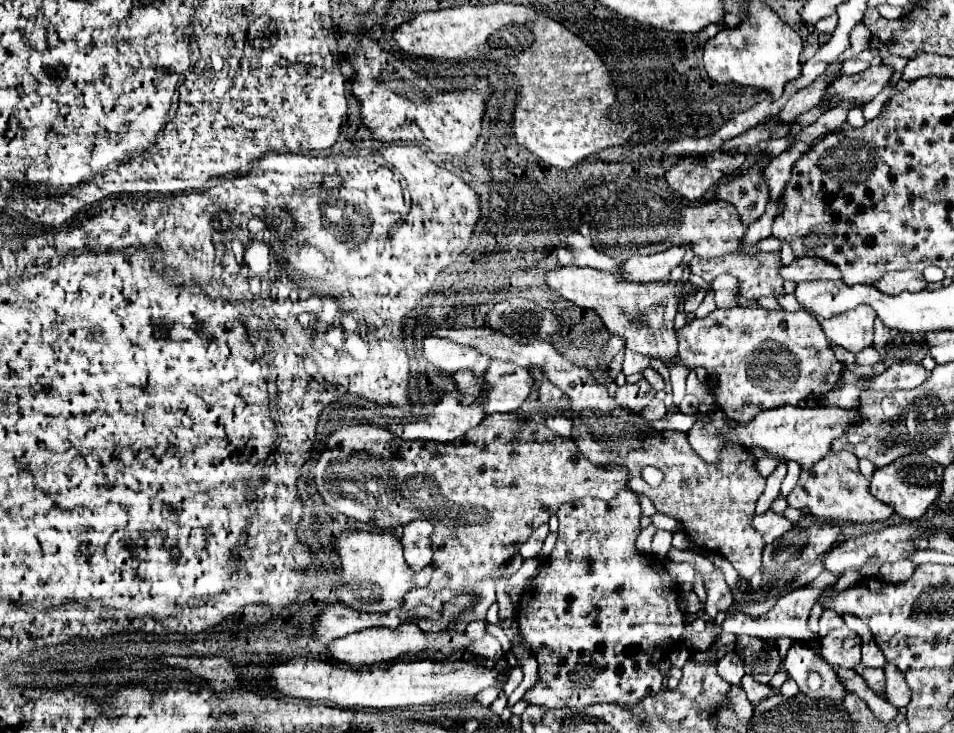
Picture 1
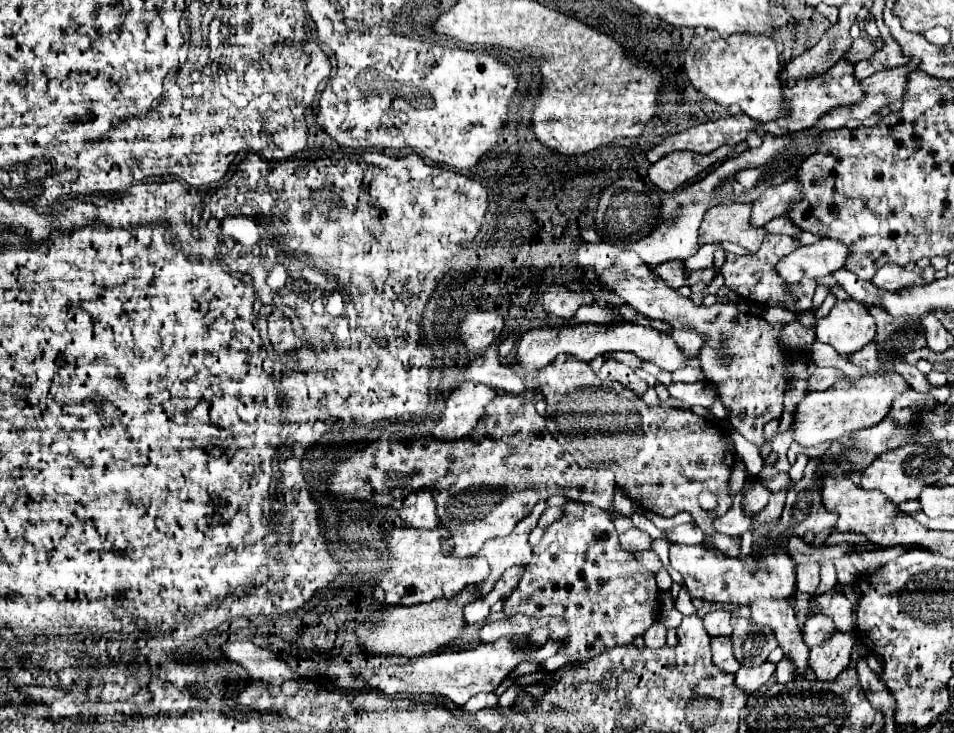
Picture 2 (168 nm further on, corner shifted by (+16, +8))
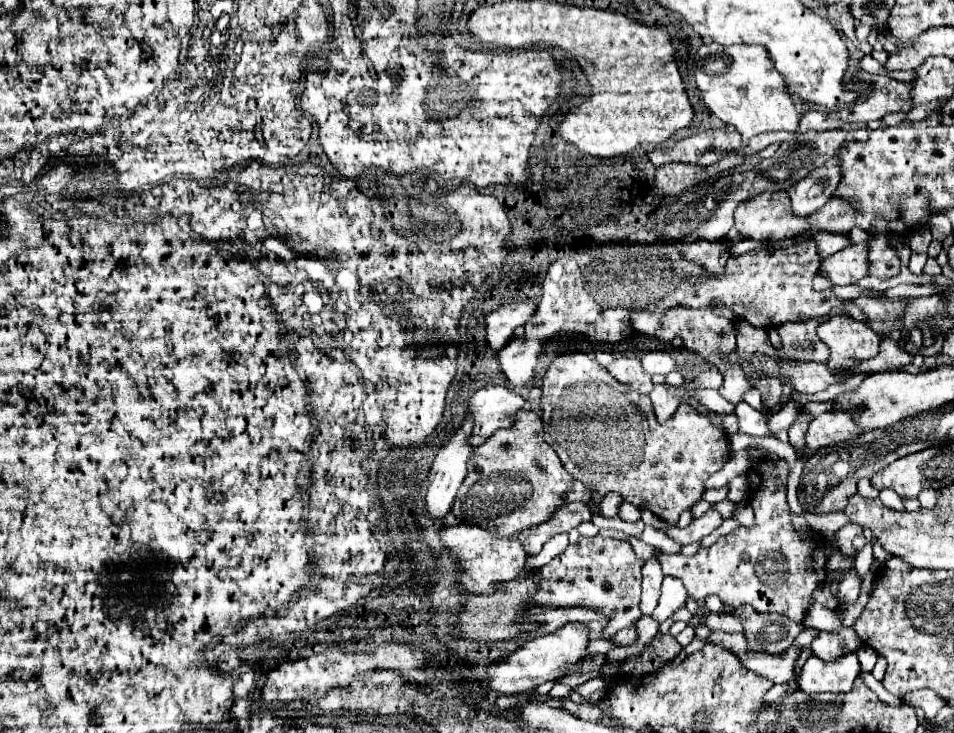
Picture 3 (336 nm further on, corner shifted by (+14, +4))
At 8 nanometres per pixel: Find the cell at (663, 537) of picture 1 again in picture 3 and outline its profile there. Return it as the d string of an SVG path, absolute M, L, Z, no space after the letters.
M520 410L512 428L498 430L486 444L474 447L468 476L456 494L452 514L466 524L482 524L484 528L496 528L502 536L512 536L550 519L567 498L584 502L594 510L592 490L572 478L554 448L544 442L542 418L532 410Z

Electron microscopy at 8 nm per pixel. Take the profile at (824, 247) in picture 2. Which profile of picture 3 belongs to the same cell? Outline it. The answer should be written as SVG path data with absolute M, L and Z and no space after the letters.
M866 242L848 246L840 252L836 252L834 256L826 258L822 262L822 272L824 276L838 286L846 286L846 284L854 284L860 278L868 276L868 268L870 268L870 260L868 260L868 252L866 250Z

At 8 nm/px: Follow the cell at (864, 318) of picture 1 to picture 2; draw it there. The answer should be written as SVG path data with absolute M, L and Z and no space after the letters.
M842 300L836 302L826 318L816 326L816 338L830 344L838 354L850 356L872 342L876 324L866 306Z

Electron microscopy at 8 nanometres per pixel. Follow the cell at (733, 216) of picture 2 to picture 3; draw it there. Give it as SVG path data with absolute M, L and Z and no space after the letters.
M774 190L774 192L762 192L756 198L750 198L746 202L742 202L736 208L736 228L746 234L752 240L760 240L760 242L780 242L786 238L794 238L798 234L812 234L812 226L808 222L808 218L800 218L794 216L794 212L790 210L790 196L786 190Z

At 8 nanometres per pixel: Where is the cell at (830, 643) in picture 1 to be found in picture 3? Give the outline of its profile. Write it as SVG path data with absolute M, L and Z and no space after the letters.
M848 654L836 662L824 662L816 656L810 656L802 666L798 688L808 694L832 692L844 694L852 690L852 682L860 674L860 662L854 654Z

